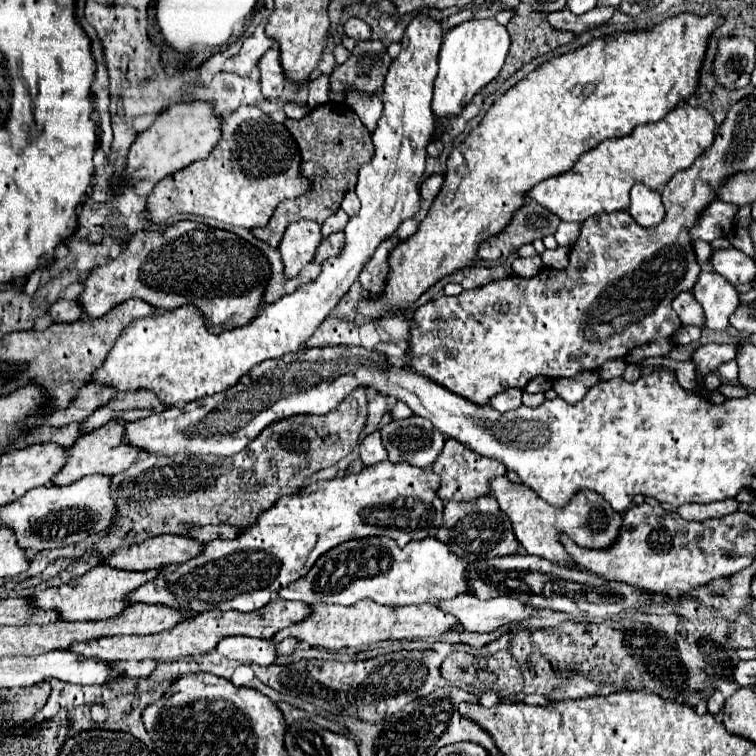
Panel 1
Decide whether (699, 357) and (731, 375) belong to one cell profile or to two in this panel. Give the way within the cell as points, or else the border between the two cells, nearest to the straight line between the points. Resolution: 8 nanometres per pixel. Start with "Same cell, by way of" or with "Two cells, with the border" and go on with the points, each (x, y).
Two cells, with the border (716, 372), (723, 364), (726, 364), (730, 361), (736, 361)

